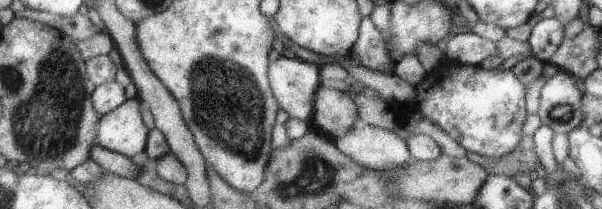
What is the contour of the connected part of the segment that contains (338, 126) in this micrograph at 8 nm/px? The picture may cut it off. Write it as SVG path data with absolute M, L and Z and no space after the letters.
M321 86L314 101L314 115L318 129L332 139L345 135L359 123L358 106L347 92Z

